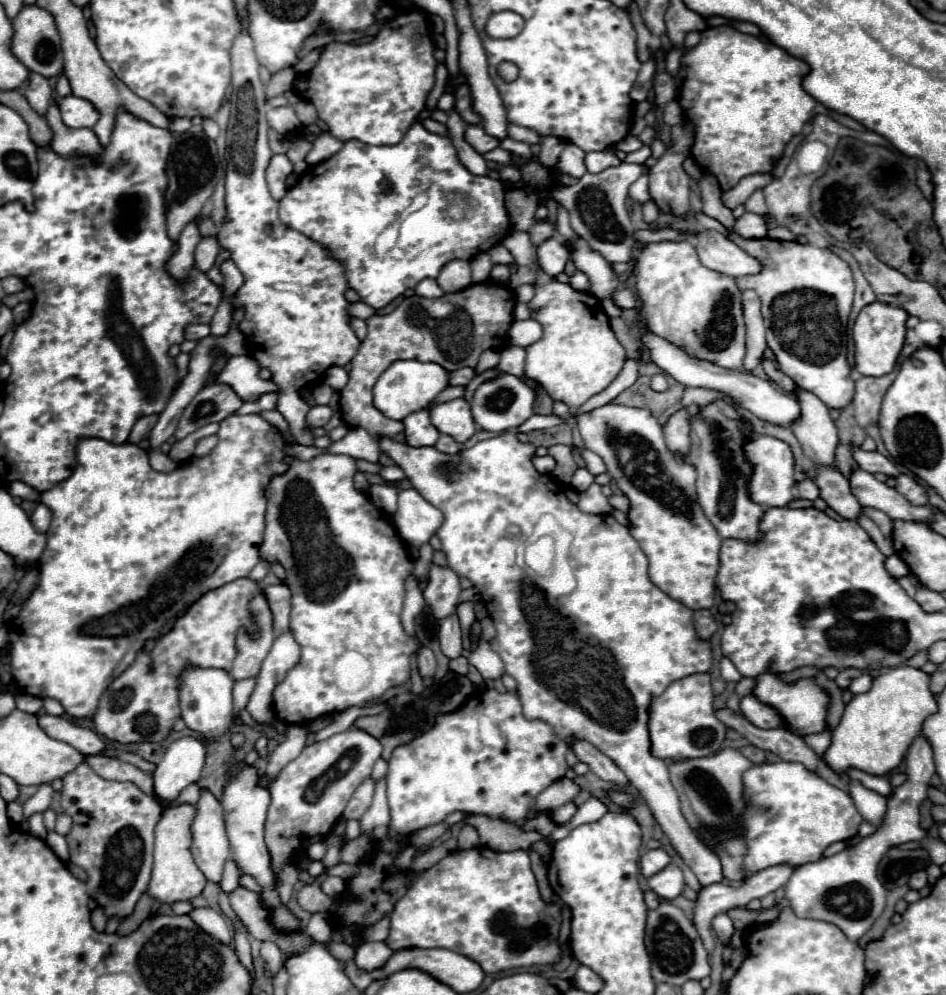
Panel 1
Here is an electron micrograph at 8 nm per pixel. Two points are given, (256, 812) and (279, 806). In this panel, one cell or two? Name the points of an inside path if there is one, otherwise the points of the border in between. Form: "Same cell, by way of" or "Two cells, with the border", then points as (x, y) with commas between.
Two cells, with the border (259, 776), (259, 786), (267, 789), (270, 796), (264, 833), (266, 847), (270, 854), (270, 867), (274, 872), (275, 888), (277, 888)

